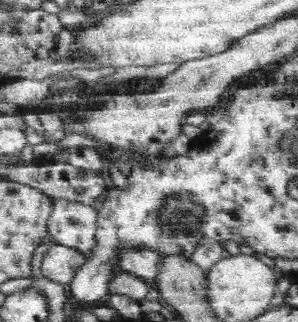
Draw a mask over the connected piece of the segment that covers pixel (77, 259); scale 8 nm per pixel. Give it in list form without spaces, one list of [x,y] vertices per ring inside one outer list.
[[[54,244],[47,253],[42,264],[45,278],[56,283],[69,284],[75,278],[77,271],[84,265],[87,258],[74,248]]]

